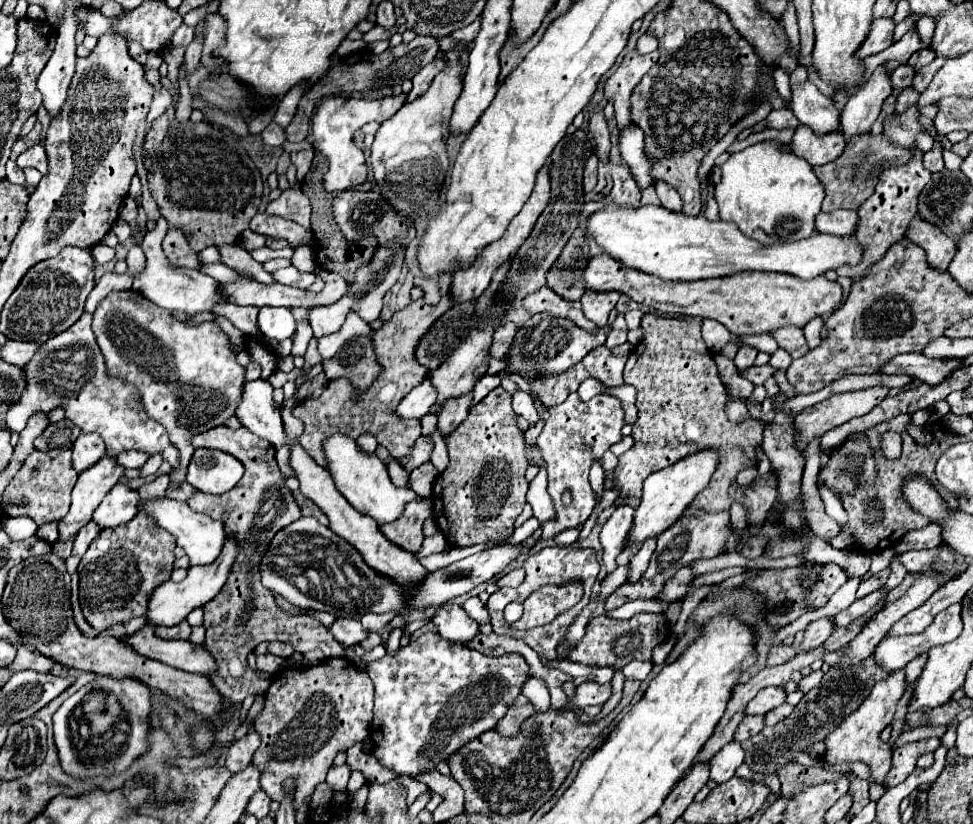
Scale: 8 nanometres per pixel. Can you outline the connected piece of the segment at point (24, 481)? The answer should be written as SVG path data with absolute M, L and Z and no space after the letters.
M64 450L58 458L50 458L46 452L32 452L20 472L10 480L10 486L6 486L4 496L10 500L28 498L26 506L10 506L6 508L6 514L28 514L38 524L62 520L70 508L70 492L78 480L78 472L72 470L70 464L70 450Z

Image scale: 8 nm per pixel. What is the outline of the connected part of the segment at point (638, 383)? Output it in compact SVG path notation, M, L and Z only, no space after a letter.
M650 312L644 314L644 340L634 346L624 368L624 382L638 390L636 408L640 416L632 430L634 446L620 456L613 488L619 490L619 497L641 498L643 482L652 472L712 448L718 452L718 468L712 474L708 488L704 488L704 494L698 494L682 513L685 517L698 512L708 514L730 510L732 502L728 488L734 484L740 470L760 462L756 448L762 444L764 436L764 426L754 418L744 418L742 422L728 420L728 392L718 376L712 352L700 336L700 328L702 320L664 318Z

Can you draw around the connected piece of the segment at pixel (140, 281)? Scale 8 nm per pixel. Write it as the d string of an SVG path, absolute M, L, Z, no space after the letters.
M160 218L156 222L156 228L150 230L144 238L144 254L146 254L146 266L140 274L134 276L132 282L132 290L142 294L146 300L154 302L160 308L166 310L174 310L174 312L184 312L186 316L194 316L198 312L210 312L214 304L226 304L224 296L220 296L218 292L218 282L212 280L210 276L198 272L198 270L190 270L190 268L176 268L168 262L168 258L162 252L162 240L166 236L168 224L164 218Z

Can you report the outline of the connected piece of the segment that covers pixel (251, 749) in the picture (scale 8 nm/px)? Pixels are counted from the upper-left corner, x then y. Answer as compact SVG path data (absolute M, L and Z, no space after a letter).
M250 730L244 738L236 740L230 748L228 748L228 754L226 754L226 768L236 774L240 770L244 770L250 762L252 762L252 756L256 752L256 748L260 746L260 734Z

